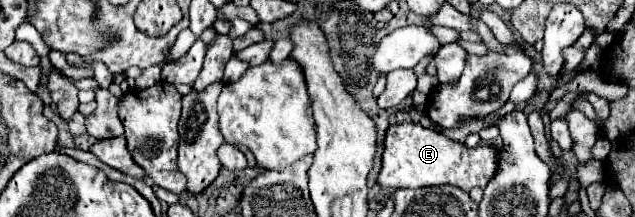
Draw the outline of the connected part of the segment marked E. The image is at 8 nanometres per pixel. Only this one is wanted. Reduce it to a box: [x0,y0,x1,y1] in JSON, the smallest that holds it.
[377,122,497,192]

